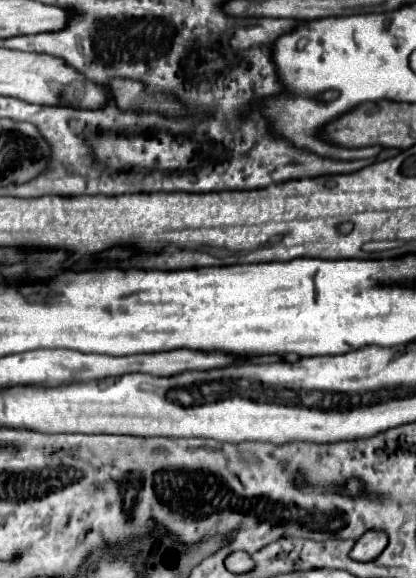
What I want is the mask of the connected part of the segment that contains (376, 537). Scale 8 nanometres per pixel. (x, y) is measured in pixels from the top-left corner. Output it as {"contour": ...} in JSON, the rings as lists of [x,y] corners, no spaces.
{"contour":[[[378,529],[378,531],[366,531],[356,541],[356,545],[352,549],[352,557],[356,561],[372,561],[372,559],[376,559],[382,553],[382,549],[386,545],[388,545],[388,535],[382,529]]]}

